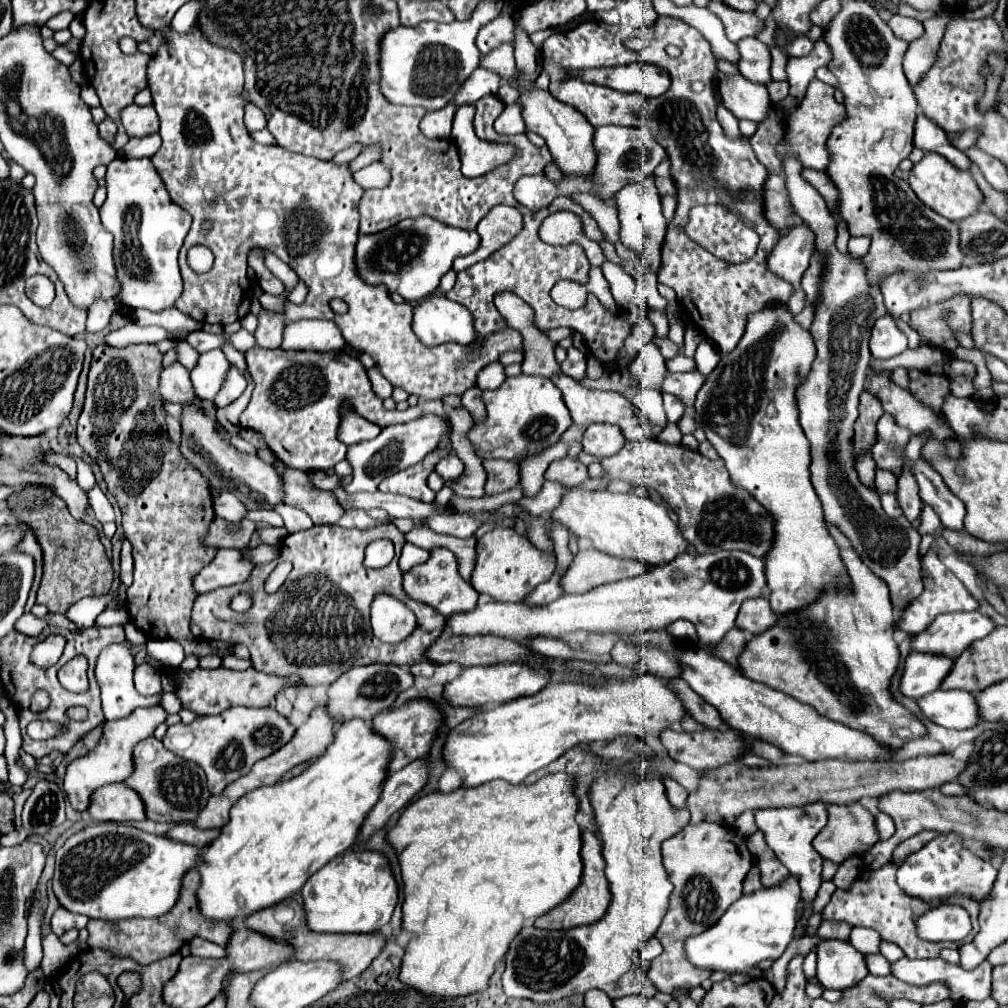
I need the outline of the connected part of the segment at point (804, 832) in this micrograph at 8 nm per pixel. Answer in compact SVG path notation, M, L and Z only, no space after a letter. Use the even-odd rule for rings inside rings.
M811 803L805 807L791 807L791 809L759 809L759 811L755 811L755 825L765 833L767 845L775 851L777 859L789 869L789 873L799 877L801 897L805 897L803 927L807 927L809 907L821 885L821 869L823 869L823 857L813 849L811 841L825 827L825 823L827 823L825 803Z

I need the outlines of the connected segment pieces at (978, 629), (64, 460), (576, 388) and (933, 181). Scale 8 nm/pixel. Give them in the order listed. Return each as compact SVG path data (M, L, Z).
M979 611L937 615L923 633L911 637L911 651L955 659L969 643L989 635L993 629L995 623Z
M51 453L51 455L47 455L47 461L59 465L69 475L69 479L77 479L77 463L73 457L61 455L61 453Z
M559 373L559 375L553 375L551 381L561 389L563 397L565 397L565 403L567 403L567 409L571 411L571 417L573 417L573 423L575 425L581 425L581 427L587 427L591 423L611 423L611 425L617 425L625 439L629 441L645 441L645 439L651 439L651 427L643 427L643 415L641 411L631 403L627 401L621 393L615 393L615 391L599 391L599 389L587 389L583 385L579 385L575 379Z
M927 153L919 163L913 165L909 173L909 185L925 205L943 217L949 217L951 221L961 221L983 207L983 193L971 177L971 171L961 171L937 153Z

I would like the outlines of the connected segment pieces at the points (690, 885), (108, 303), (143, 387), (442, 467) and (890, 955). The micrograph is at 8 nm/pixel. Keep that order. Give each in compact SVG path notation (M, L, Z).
M707 821L697 825L689 823L681 833L665 839L661 843L661 855L667 877L675 889L669 897L667 915L655 933L663 945L663 953L651 961L649 979L663 993L673 993L675 989L689 991L691 987L701 985L709 977L709 971L691 967L689 961L685 961L683 941L685 937L713 925L725 909L741 897L741 883L753 867L753 855L749 853L745 839L733 827Z
M97 299L89 307L89 319L87 319L87 333L103 331L109 325L111 315L117 311L115 299Z
M103 343L97 345L89 371L85 407L77 423L77 443L99 465L107 489L115 497L123 513L125 537L133 545L135 573L133 585L127 589L127 609L131 621L149 639L175 639L183 645L185 657L203 657L209 653L217 653L223 657L229 653L231 645L199 641L193 639L189 631L191 607L197 597L191 587L191 579L203 565L207 565L217 555L217 547L205 547L201 541L209 531L209 523L215 519L215 511L207 477L197 471L189 461L185 461L177 445L173 445L169 439L165 421L167 413L163 409L163 397L159 393L159 375L163 371L161 361L163 355L157 345L127 345L121 349Z
M451 451L449 455L441 457L435 465L435 471L443 477L443 479L453 479L453 477L459 477L463 473L463 465L461 465L461 459Z
M887 941L881 943L881 953L887 957L887 960L890 963L893 963L905 956L903 950L899 946Z

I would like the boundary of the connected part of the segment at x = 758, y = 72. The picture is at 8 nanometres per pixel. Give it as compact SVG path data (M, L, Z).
M747 37L737 45L739 45L739 53L741 53L741 61L737 65L741 75L753 83L767 85L769 83L769 67L771 67L769 47L755 37Z

